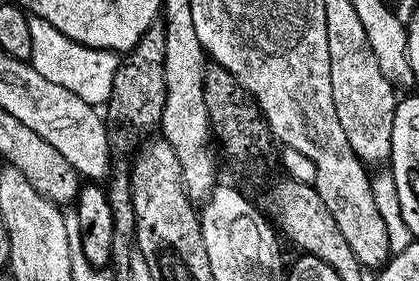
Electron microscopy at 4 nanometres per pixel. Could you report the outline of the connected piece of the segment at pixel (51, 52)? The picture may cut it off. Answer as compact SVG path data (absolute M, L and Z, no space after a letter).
M30 16L29 31L32 36L30 64L40 75L73 92L91 106L99 107L110 100L113 77L122 61L122 56L116 50L91 50L87 45L62 35L48 20L40 17Z

